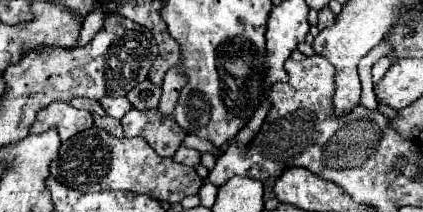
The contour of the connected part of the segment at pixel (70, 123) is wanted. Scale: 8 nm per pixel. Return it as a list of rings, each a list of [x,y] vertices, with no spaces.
[[[52,102],[38,112],[30,132],[44,132],[52,126],[58,128],[62,140],[68,140],[70,136],[92,126],[92,114],[88,110],[72,108],[68,102]]]

